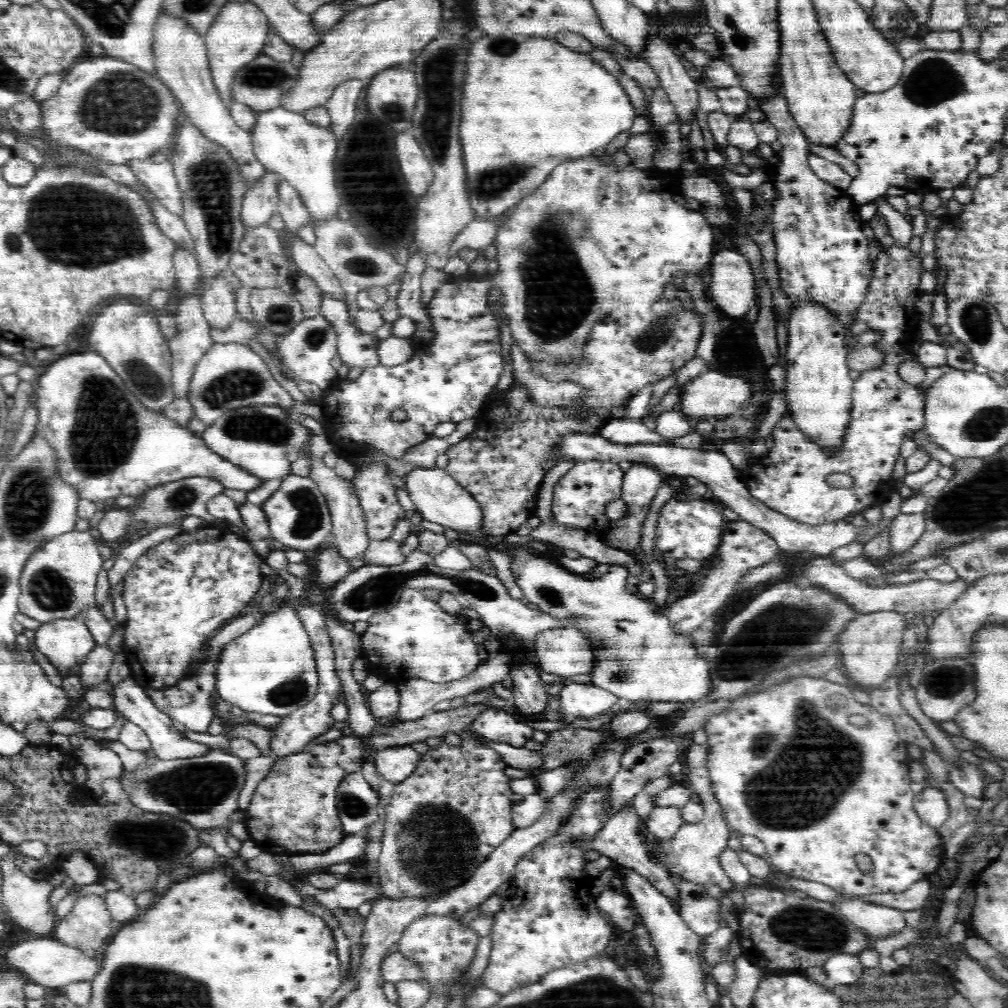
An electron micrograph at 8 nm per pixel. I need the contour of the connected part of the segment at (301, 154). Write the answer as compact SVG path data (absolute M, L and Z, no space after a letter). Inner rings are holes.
M284 105L257 111L256 124L251 128L252 154L262 167L278 172L284 180L300 191L314 219L340 211L340 198L334 183L333 161L336 141L327 128L313 125L303 112Z

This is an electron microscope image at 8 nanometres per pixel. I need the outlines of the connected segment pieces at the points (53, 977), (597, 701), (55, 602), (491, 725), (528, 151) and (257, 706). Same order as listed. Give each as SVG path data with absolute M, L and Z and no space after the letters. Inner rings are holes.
M26 938L6 948L6 964L28 973L30 980L42 986L60 988L64 984L77 980L92 981L94 976L104 968L102 954L86 956L83 950L50 938Z
M569 680L556 698L567 715L588 715L590 718L620 703L619 698L610 692L592 684L578 684Z
M72 529L53 536L36 549L28 558L20 578L21 593L17 600L20 615L40 620L41 624L64 617L76 617L84 606L88 605L94 596L95 582L103 560L97 549L97 543L92 534L87 531Z
M503 710L484 712L474 720L470 729L487 740L509 744L514 748L523 748L530 739L535 738L536 732L526 720L516 719Z
M486 33L475 41L468 60L472 60L472 68L468 68L468 92L464 96L464 120L460 124L462 126L460 130L462 130L461 137L464 140L463 150L466 152L465 162L468 191L471 192L471 206L475 209L476 218L478 219L491 219L504 211L509 211L522 198L532 195L532 192L539 187L539 184L542 184L561 165L584 159L599 148L605 148L618 134L629 131L637 118L628 93L610 70L606 70L602 64L598 64L596 60L593 60L590 53L580 52L578 49L572 49L568 45L560 44L560 41L556 41L556 38L528 37L514 33Z
M294 601L274 612L265 610L257 623L224 651L218 672L218 696L244 711L282 716L303 707L318 690L319 675L311 636L301 620L298 607L294 607Z

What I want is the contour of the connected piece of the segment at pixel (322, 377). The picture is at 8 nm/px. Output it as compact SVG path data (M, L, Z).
M316 313L311 317L304 317L288 334L288 338L279 340L282 359L292 369L296 379L305 380L326 386L332 384L338 378L338 370L332 367L332 358L338 353L338 331L332 319L328 319L324 313Z

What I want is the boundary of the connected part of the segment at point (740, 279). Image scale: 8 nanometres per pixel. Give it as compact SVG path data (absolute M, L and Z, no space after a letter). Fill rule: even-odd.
M718 248L714 250L709 266L712 279L707 290L708 294L713 297L716 306L729 318L734 320L744 318L753 306L754 290L756 290L755 278L746 257L740 254L738 248Z

